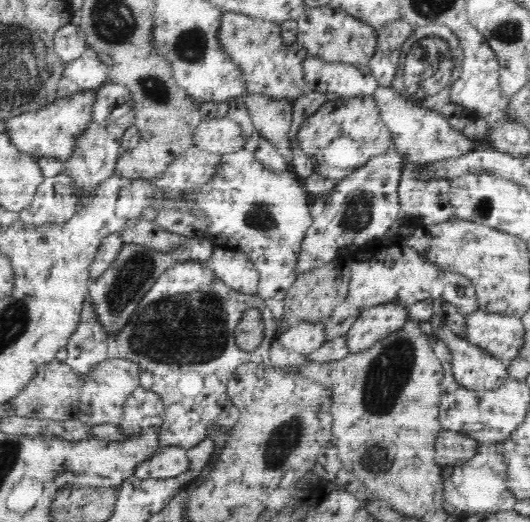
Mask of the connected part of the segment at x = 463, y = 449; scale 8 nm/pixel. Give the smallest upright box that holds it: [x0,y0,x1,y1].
[435,428,479,468]

